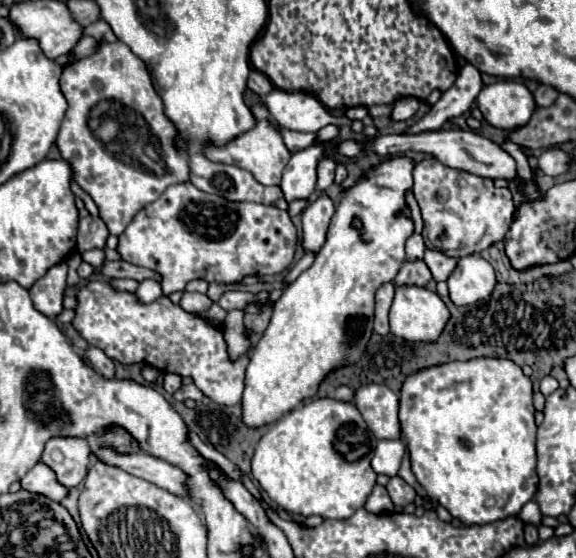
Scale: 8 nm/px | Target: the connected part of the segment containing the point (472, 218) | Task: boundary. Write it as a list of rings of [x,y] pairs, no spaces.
[[[423,159],[413,167],[413,195],[423,217],[423,241],[427,249],[445,253],[447,257],[467,257],[481,253],[501,241],[513,219],[513,199],[507,187],[497,189],[491,179],[473,177],[457,169],[445,169],[439,161]]]

